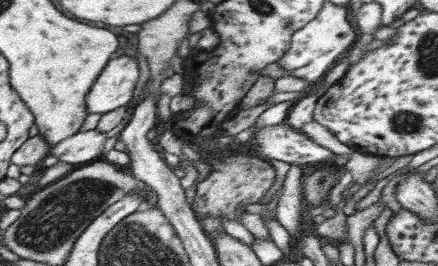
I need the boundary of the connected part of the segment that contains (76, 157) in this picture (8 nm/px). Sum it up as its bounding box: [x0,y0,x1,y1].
[49,129,107,166]

